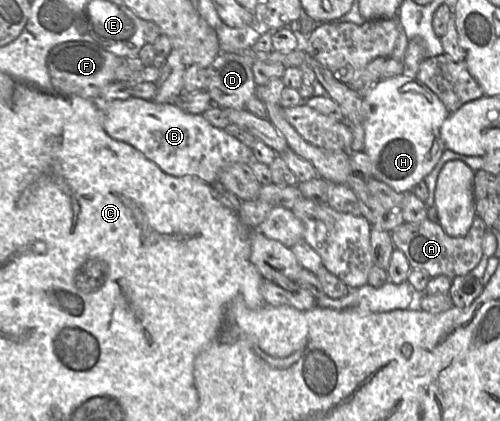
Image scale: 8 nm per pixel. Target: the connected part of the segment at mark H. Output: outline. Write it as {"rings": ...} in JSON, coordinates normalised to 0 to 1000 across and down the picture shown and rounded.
{"rings":[[[804,176],[756,190],[726,230],[728,361],[746,392],[746,420],[792,456],[824,454],[892,356],[880,306],[898,271],[878,230],[834,181]]]}

